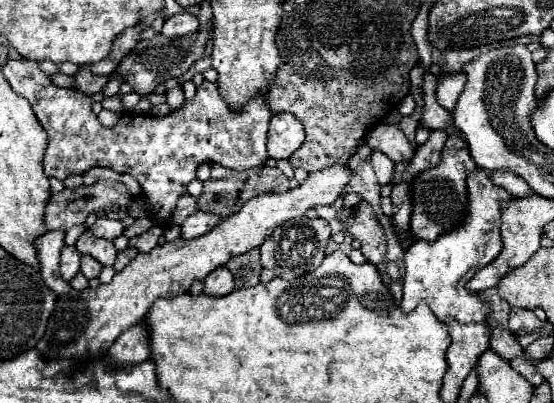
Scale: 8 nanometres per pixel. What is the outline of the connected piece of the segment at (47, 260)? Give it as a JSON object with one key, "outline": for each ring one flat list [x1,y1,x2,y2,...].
{"outline":[[55,230,55,232,45,232,37,236,33,242,37,250,41,278,55,294,65,294,65,290,71,290,69,282,63,280,59,274,59,252,63,248,63,238,65,238,65,232]]}

